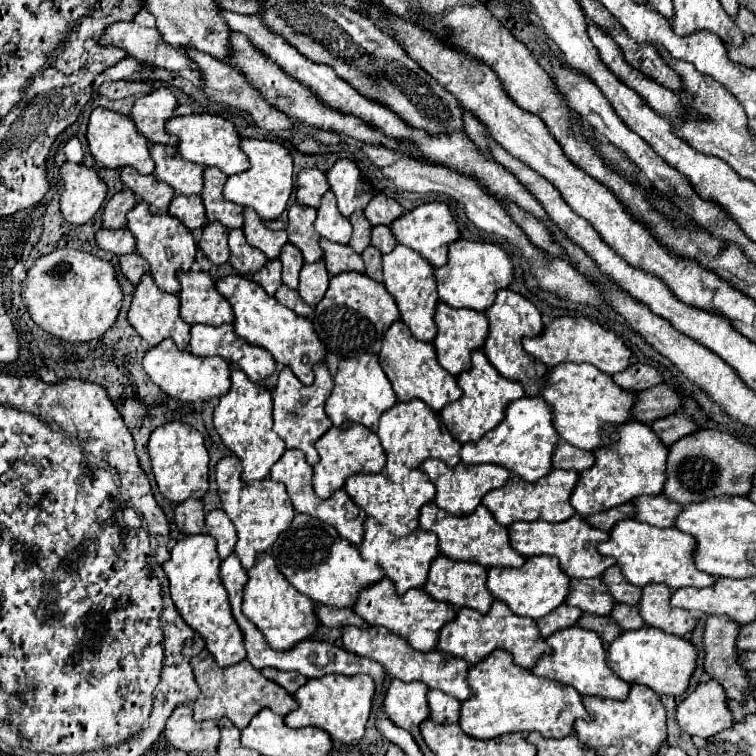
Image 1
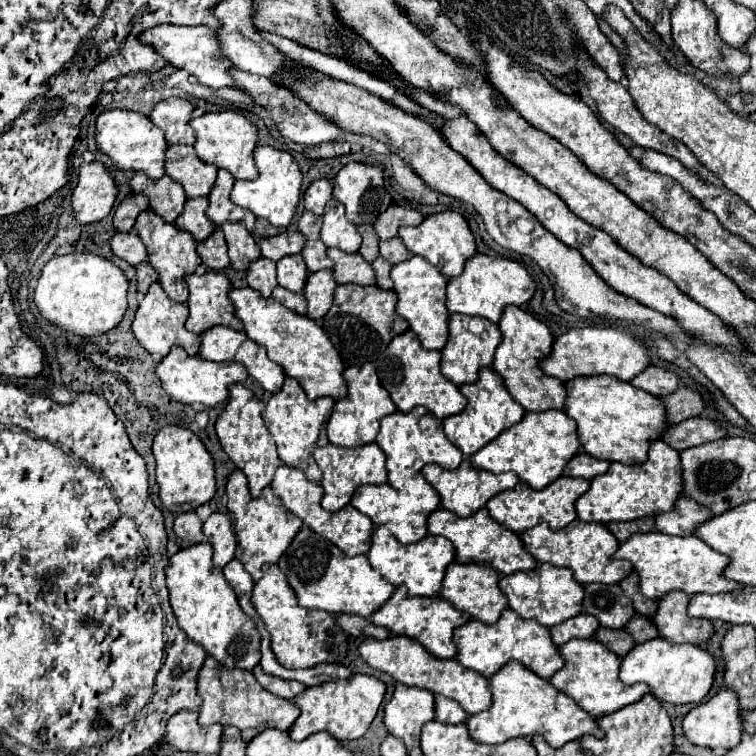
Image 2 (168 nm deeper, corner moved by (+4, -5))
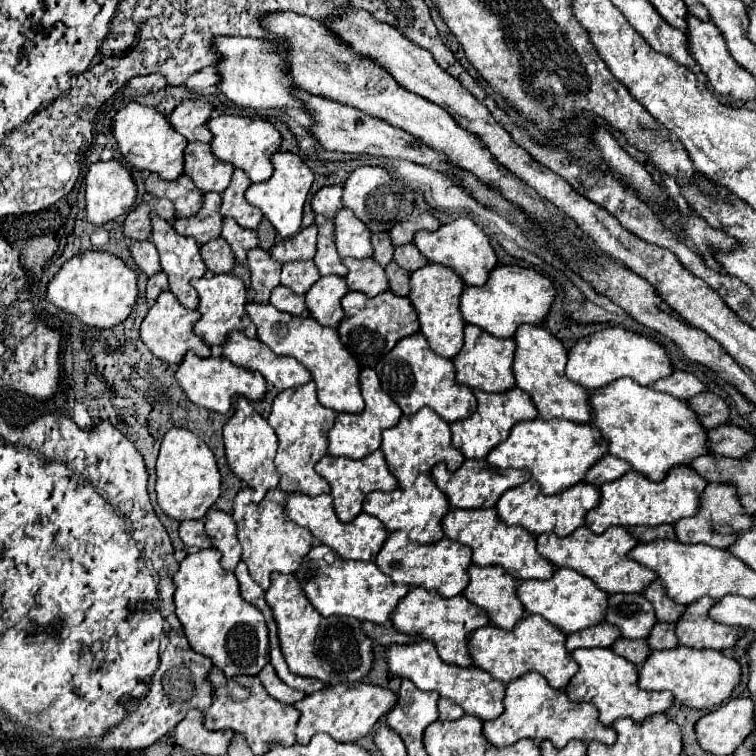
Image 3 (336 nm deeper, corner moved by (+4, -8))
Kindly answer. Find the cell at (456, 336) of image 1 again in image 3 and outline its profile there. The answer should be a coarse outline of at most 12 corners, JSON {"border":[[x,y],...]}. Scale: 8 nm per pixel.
{"border":[[468,323],[452,359],[456,381],[500,393],[514,387],[516,341]]}

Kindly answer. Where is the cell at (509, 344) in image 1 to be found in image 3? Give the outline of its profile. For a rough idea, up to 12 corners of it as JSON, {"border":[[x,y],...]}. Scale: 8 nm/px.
{"border":[[546,329],[514,333],[514,377],[542,419],[588,423],[588,391],[566,379]]}

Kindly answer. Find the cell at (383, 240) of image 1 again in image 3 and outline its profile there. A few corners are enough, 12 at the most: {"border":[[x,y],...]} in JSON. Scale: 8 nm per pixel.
{"border":[[396,245],[394,261],[408,273],[420,269],[428,259],[416,245]]}

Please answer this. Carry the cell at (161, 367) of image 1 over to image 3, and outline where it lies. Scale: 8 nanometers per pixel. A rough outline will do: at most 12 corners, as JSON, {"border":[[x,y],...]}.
{"border":[[186,351],[174,373],[186,397],[226,413],[232,397],[262,399],[260,373]]}

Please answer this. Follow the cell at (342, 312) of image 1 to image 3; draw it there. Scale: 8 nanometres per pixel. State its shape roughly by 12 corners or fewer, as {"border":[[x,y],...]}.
{"border":[[348,291],[336,331],[360,367],[418,331],[408,297]]}

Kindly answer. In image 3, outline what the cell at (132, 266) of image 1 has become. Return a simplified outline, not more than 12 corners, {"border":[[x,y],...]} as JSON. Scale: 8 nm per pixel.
{"border":[[166,273],[148,277],[146,299],[152,305],[168,289]]}

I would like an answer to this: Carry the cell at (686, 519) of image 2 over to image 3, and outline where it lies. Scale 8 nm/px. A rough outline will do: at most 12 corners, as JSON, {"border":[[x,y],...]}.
{"border":[[706,485],[680,543],[726,549],[750,525],[732,485]]}

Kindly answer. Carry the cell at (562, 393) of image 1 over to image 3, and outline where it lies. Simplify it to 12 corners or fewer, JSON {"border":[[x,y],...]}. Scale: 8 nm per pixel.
{"border":[[628,377],[590,391],[608,453],[662,481],[708,453],[688,403]]}

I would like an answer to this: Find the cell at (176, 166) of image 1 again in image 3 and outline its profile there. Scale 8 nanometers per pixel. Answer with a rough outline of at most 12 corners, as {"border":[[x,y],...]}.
{"border":[[188,143],[184,175],[202,191],[222,193],[234,167],[208,145]]}

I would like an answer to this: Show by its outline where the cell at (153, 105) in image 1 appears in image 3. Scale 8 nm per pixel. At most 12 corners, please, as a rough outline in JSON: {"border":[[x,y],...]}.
{"border":[[182,99],[168,121],[192,143],[210,143],[212,105]]}

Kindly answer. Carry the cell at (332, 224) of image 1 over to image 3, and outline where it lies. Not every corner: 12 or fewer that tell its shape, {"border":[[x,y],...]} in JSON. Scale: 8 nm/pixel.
{"border":[[350,209],[334,217],[340,257],[372,255],[370,231]]}

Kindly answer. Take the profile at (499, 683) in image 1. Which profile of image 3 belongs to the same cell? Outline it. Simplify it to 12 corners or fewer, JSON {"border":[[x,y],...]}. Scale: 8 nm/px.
{"border":[[540,673],[506,685],[504,713],[484,721],[494,747],[524,737],[612,745],[590,703]]}

